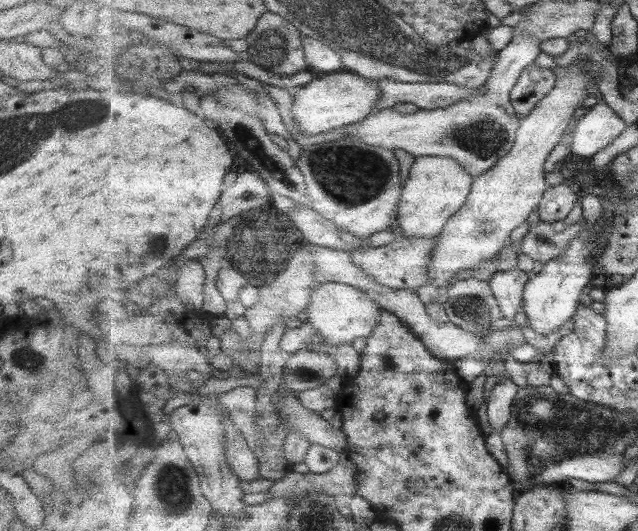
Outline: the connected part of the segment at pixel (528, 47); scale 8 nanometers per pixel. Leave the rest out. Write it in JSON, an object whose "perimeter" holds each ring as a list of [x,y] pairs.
{"perimeter":[[[519,33],[513,42],[502,50],[493,76],[485,85],[487,91],[449,108],[419,109],[408,115],[392,108],[378,111],[353,125],[346,137],[359,139],[365,145],[391,150],[403,149],[415,158],[439,155],[453,157],[474,177],[481,176],[509,155],[516,146],[524,118],[513,105],[512,92],[522,79],[523,72],[537,62],[541,52],[544,52],[543,42],[539,37]]]}

